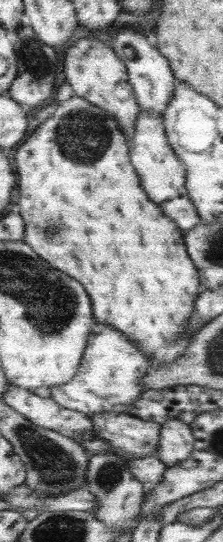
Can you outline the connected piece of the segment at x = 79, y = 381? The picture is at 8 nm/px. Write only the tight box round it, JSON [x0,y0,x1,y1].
[50,322,150,415]

